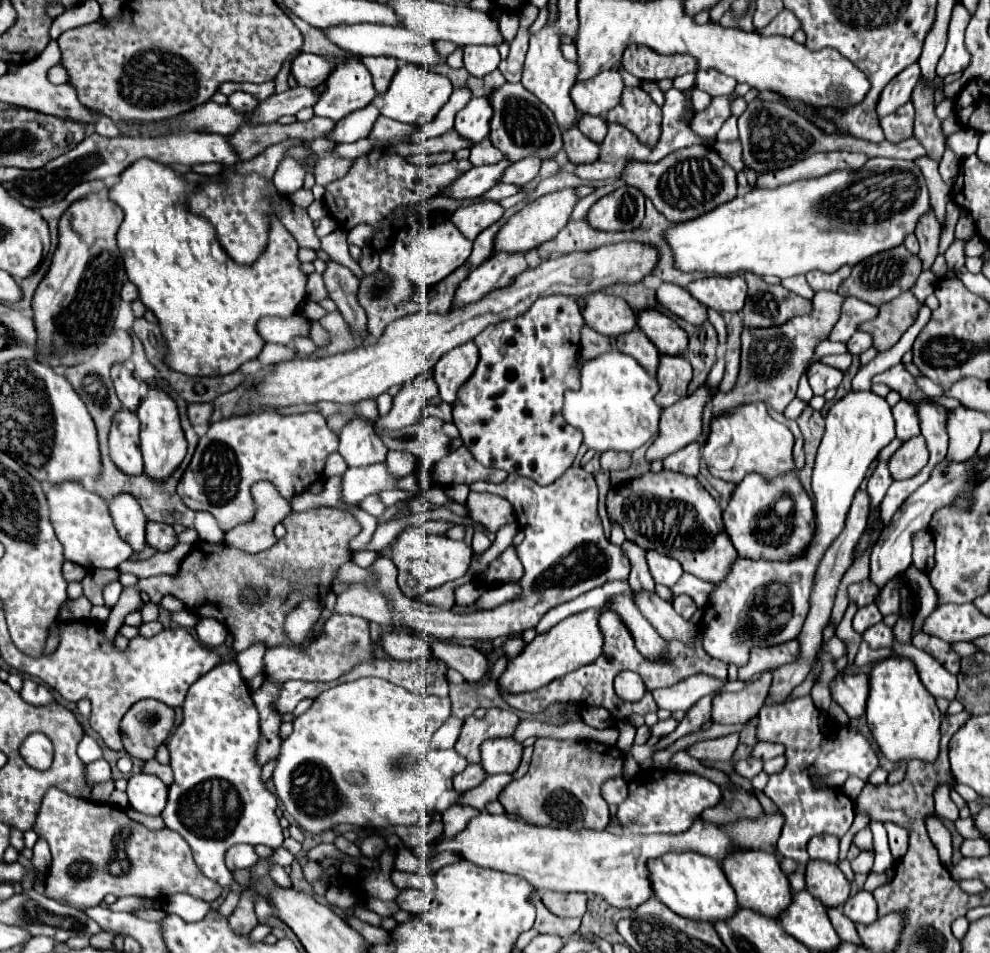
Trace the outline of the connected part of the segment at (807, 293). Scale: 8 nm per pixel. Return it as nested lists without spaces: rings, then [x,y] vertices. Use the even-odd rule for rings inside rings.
[[[791,276],[791,278],[785,278],[781,284],[783,284],[787,290],[799,294],[799,296],[805,298],[805,300],[813,300],[813,296],[815,296],[815,292],[813,292],[813,288],[809,288],[805,276]]]

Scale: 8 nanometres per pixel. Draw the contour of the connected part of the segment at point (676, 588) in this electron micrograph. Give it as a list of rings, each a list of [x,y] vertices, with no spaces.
[[[685,572],[685,574],[679,578],[679,582],[671,586],[671,594],[673,594],[673,596],[683,594],[683,592],[687,592],[687,594],[697,594],[697,592],[701,592],[701,588],[697,590],[697,586],[709,586],[709,584],[703,582],[703,580],[699,580],[699,578],[695,578],[693,574],[687,574],[687,572]]]

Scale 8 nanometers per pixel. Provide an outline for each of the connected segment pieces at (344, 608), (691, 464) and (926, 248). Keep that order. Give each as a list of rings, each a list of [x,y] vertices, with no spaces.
[[[571,466],[553,484],[541,486],[531,478],[509,474],[505,482],[473,482],[471,490],[489,492],[503,496],[515,508],[517,524],[525,532],[525,540],[517,546],[517,556],[525,568],[521,578],[523,594],[515,602],[505,602],[493,610],[477,610],[477,614],[453,614],[451,610],[439,610],[425,602],[407,598],[397,586],[397,568],[389,558],[379,556],[371,568],[377,572],[377,588],[371,592],[363,584],[353,584],[349,590],[337,596],[335,612],[357,614],[369,622],[383,626],[405,626],[419,628],[421,632],[435,638],[485,638],[493,640],[497,636],[515,636],[527,628],[537,626],[541,616],[567,600],[573,600],[595,586],[609,580],[625,580],[629,576],[629,562],[621,548],[611,544],[605,534],[597,514],[597,484],[593,474],[585,472],[581,466]]]
[[[693,442],[689,446],[685,446],[683,450],[679,450],[677,454],[671,454],[669,458],[663,460],[663,468],[665,470],[673,470],[673,472],[683,472],[685,476],[697,476],[699,474],[699,444]]]
[[[933,208],[929,212],[925,212],[925,216],[921,216],[921,220],[915,226],[915,236],[921,244],[919,258],[921,258],[925,270],[933,264],[935,256],[939,254],[937,252],[937,244],[939,244],[939,230],[937,228],[941,228],[941,226],[939,226],[939,220],[937,220]]]

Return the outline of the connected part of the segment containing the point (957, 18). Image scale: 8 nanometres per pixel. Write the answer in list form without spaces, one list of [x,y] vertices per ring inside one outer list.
[[[955,4],[953,16],[949,22],[949,30],[947,30],[945,52],[936,67],[936,74],[939,74],[941,78],[947,74],[953,74],[953,72],[963,72],[971,62],[971,54],[969,54],[964,40],[969,18],[971,18],[969,10],[963,4]]]

